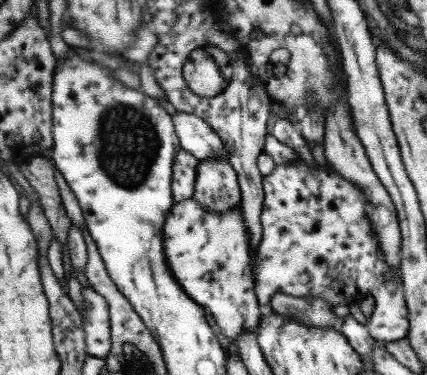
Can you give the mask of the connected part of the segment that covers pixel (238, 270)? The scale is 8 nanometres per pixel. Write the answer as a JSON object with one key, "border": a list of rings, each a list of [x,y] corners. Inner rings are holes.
{"border":[[[195,196],[175,204],[163,227],[165,234],[165,252],[171,272],[179,284],[199,305],[208,309],[219,327],[218,333],[225,335],[231,343],[236,344],[243,330],[255,330],[263,308],[255,297],[255,280],[253,275],[253,252],[251,252],[251,232],[245,222],[242,206],[235,206],[227,212],[215,212],[205,208]]]}

